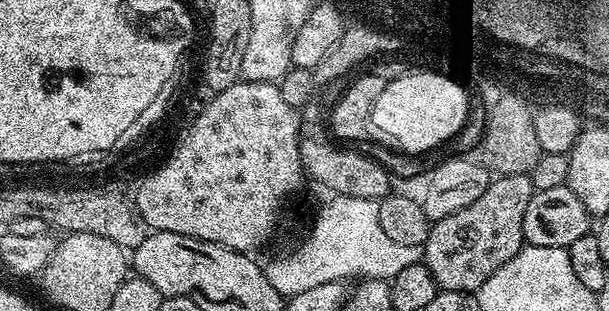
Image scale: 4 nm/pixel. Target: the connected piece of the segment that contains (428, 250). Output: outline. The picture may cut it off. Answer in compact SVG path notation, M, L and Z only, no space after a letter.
M501 174L489 181L486 192L474 200L474 204L466 204L466 208L458 208L445 218L435 219L431 223L428 238L422 245L422 261L428 271L434 276L440 290L475 294L524 246L524 233L522 232L522 216L526 216L526 204L530 204L533 196L532 180L526 174Z

